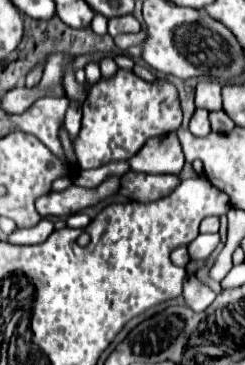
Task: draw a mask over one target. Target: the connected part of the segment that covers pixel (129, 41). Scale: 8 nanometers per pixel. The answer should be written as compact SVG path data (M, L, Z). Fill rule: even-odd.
M141 30L139 34L119 34L119 36L115 36L115 44L121 48L121 50L125 50L125 48L129 48L129 46L135 46L137 42L141 44L141 38L145 38L145 32Z

